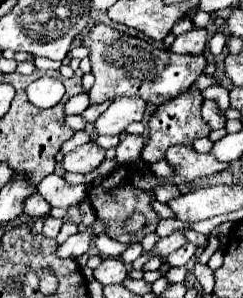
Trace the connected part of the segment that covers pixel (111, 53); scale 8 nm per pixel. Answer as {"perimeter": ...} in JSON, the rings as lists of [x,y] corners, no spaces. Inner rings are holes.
{"perimeter":[[[94,25],[90,33],[86,33],[82,45],[90,49],[92,73],[96,77],[92,89],[88,91],[92,103],[102,103],[106,99],[118,97],[140,97],[148,103],[162,105],[184,93],[206,69],[204,57],[176,55],[162,47],[154,47],[144,39],[118,33],[108,25]]]}

